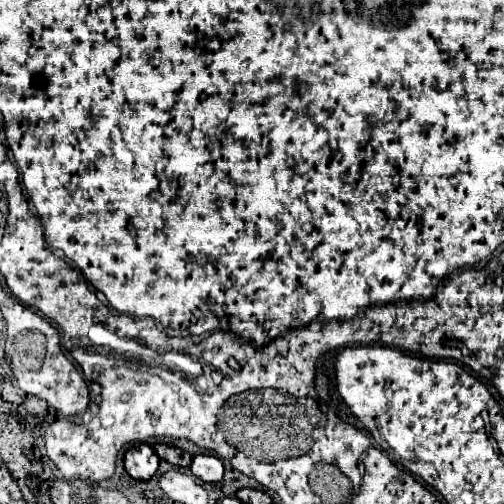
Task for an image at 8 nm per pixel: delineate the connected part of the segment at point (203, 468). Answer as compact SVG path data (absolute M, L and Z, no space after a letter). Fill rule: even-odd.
M196 454L192 458L190 464L190 472L200 478L202 482L210 482L210 484L218 484L224 476L224 466L216 456L208 456L208 454Z

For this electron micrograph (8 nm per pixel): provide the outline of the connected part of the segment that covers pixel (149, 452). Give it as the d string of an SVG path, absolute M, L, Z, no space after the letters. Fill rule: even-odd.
M134 444L124 456L126 472L136 480L150 480L158 470L158 456L148 444Z

